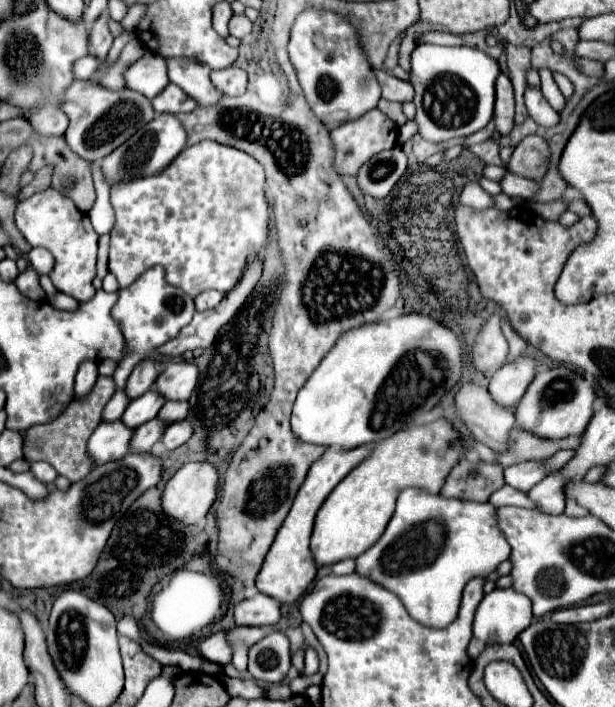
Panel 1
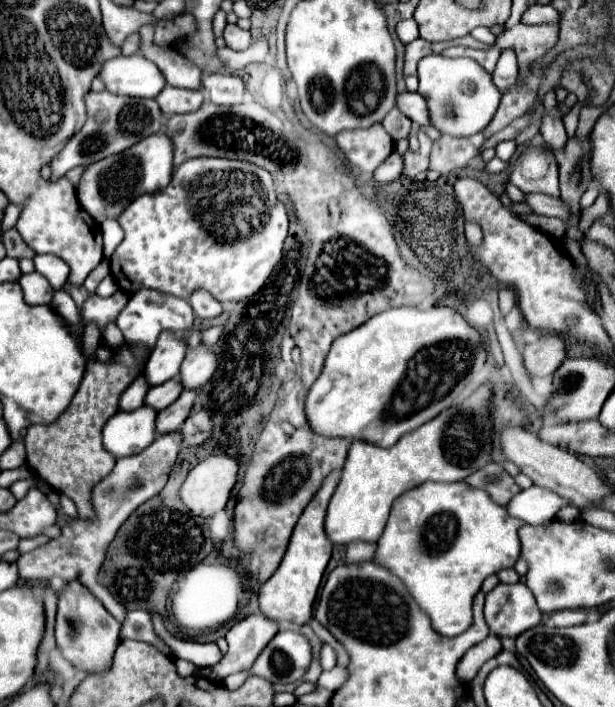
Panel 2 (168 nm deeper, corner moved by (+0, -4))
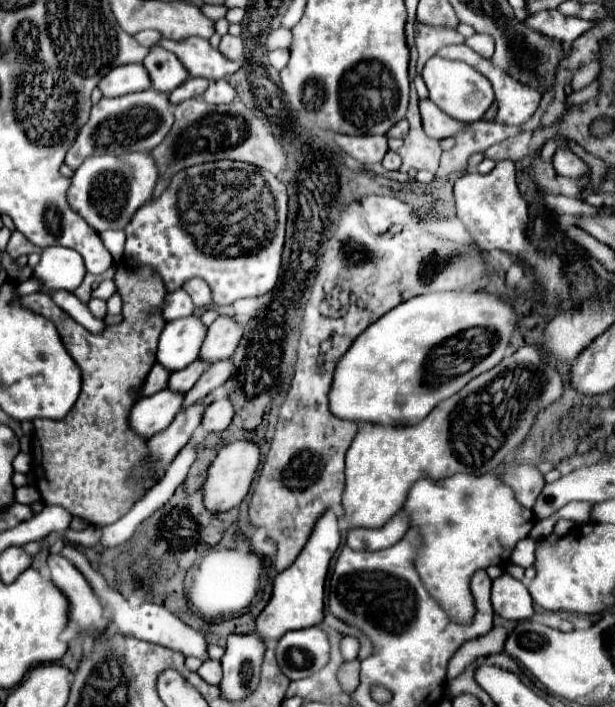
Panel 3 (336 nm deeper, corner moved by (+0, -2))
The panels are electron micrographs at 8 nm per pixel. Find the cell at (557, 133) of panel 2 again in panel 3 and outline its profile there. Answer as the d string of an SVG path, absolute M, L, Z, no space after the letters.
M559 148L555 152L553 166L555 166L557 174L567 176L567 178L577 178L577 180L589 172L589 166L577 154L573 154L569 148Z

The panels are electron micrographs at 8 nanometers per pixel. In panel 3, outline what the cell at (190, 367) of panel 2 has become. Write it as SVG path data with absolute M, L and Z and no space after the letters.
M219 316L207 332L207 338L203 342L199 358L205 358L207 362L217 362L225 360L233 354L237 348L237 342L241 340L243 326L231 318L231 316Z

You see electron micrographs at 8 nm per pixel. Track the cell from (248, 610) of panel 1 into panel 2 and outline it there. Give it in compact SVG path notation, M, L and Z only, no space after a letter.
M255 612L245 616L241 622L231 626L227 632L227 642L229 642L229 652L221 658L219 664L211 666L209 670L223 680L229 674L247 670L257 654L265 648L265 644L277 634L277 622L269 620L265 614Z

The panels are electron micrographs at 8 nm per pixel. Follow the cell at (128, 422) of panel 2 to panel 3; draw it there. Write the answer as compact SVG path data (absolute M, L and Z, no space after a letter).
M169 388L153 396L141 398L131 410L129 416L131 428L143 438L155 436L157 432L165 430L171 424L171 420L183 406L183 398L185 396L181 392L173 392Z

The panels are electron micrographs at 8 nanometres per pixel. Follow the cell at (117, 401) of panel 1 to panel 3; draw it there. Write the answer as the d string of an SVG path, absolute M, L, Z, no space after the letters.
M155 362L155 366L151 368L151 372L149 372L149 376L147 376L147 380L145 380L143 388L141 388L141 394L151 396L151 394L167 388L169 376L171 376L171 372L165 370L165 366L161 366L159 362Z

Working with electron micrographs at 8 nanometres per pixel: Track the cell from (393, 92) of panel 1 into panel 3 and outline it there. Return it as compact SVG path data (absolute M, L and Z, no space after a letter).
M421 100L419 110L421 110L421 118L423 118L423 130L427 132L427 136L431 136L435 140L451 138L451 136L459 134L459 130L465 130L465 126L467 126L465 122L457 122L457 120L449 118L449 114L445 114L441 108L437 108L431 100Z

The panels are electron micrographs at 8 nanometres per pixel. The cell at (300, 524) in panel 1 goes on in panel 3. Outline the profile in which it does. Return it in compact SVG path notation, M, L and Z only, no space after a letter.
M327 510L315 524L313 534L305 548L301 550L299 558L281 574L277 574L273 582L273 596L265 610L257 616L255 620L255 632L259 638L269 644L277 642L285 632L289 630L299 630L299 628L309 628L315 624L321 624L325 616L325 576L329 570L329 562L333 554L339 548L339 530L337 530L337 516L333 510Z

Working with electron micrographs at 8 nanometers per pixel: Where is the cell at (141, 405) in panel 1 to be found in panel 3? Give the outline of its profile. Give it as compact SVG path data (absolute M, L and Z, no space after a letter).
M197 358L193 364L189 364L185 370L177 370L171 374L169 378L169 388L175 390L175 392L187 392L189 388L195 386L197 378L201 378L201 374L209 368L209 362Z

